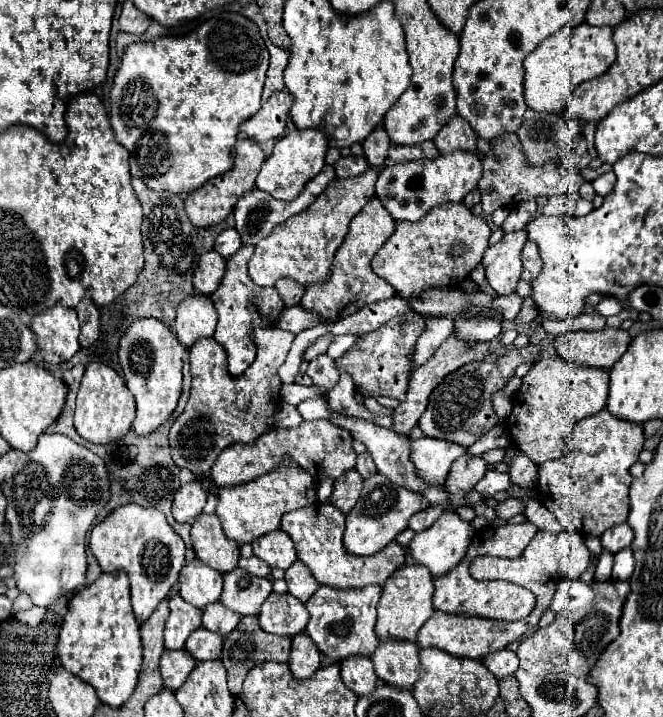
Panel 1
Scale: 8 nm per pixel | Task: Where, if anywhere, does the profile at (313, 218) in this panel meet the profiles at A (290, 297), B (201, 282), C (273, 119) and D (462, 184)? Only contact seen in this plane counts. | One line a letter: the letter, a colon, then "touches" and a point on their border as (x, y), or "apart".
A: touches (291, 280)
B: apart
C: apart
D: touches (375, 183)

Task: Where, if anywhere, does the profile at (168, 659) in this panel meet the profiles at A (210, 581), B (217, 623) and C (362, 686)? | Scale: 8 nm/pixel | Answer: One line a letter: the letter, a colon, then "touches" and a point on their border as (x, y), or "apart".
A: apart
B: apart
C: apart

